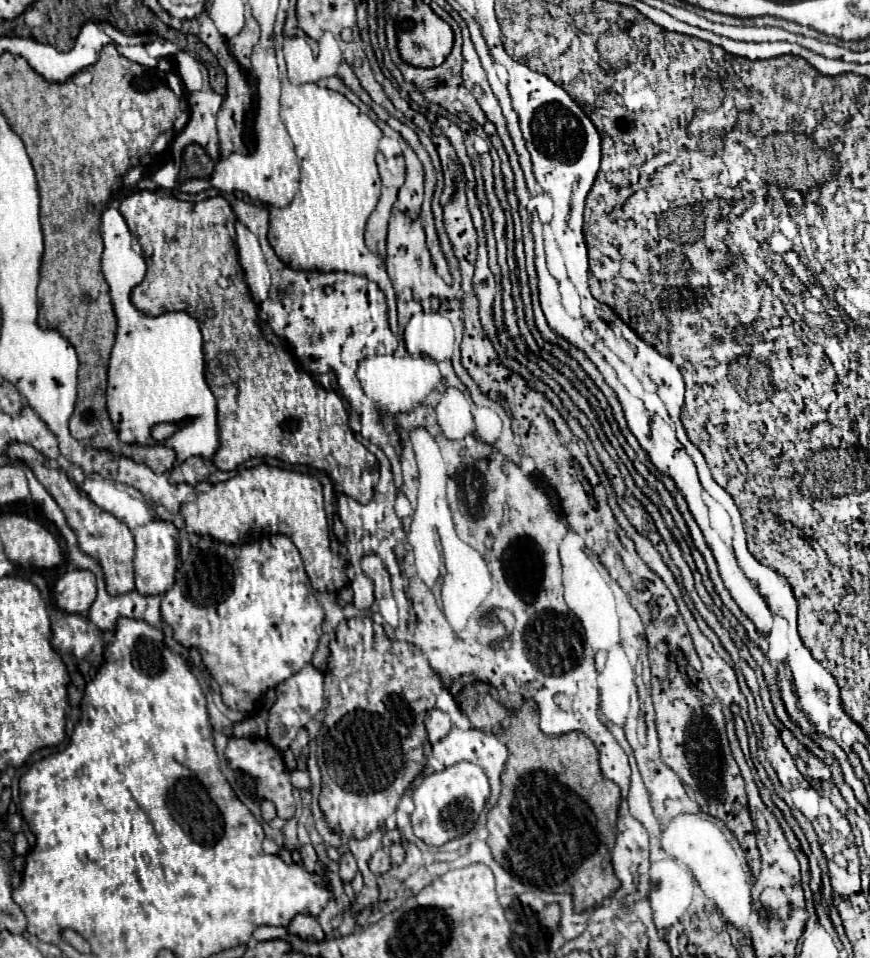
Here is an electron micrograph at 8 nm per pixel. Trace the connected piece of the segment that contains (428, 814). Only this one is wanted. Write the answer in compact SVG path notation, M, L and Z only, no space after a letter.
M457 762L441 772L425 776L423 784L413 792L415 812L411 814L411 822L417 838L429 846L443 846L445 842L467 834L473 830L475 820L483 812L489 796L489 778L481 766L473 762Z

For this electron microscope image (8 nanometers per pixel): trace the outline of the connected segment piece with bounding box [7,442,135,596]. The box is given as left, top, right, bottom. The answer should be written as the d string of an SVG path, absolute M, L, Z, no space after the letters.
M13 442L7 446L7 456L11 460L21 460L25 462L33 474L37 476L37 480L47 488L47 492L55 498L55 502L61 506L71 530L77 534L79 540L79 548L93 556L95 560L99 560L103 574L105 574L105 582L107 582L107 590L109 594L117 596L117 594L125 594L129 590L135 588L133 558L135 553L135 543L133 534L129 530L129 526L125 522L121 522L119 518L115 518L111 512L105 512L103 508L99 508L97 504L93 504L85 494L81 494L79 486L67 478L65 472L61 472L49 458L45 458L41 452L33 450L33 446L25 446L19 442Z

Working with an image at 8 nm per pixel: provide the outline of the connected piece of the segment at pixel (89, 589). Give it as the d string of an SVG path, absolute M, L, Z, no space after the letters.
M69 570L55 584L57 606L65 612L87 612L97 596L95 574L89 570Z

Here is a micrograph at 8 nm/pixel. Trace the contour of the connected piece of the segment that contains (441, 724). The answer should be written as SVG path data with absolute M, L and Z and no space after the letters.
M433 708L427 712L427 718L425 718L425 726L427 726L427 734L429 734L429 740L431 742L437 742L441 738L445 738L451 730L451 720L449 720L449 714L441 712L439 708Z

